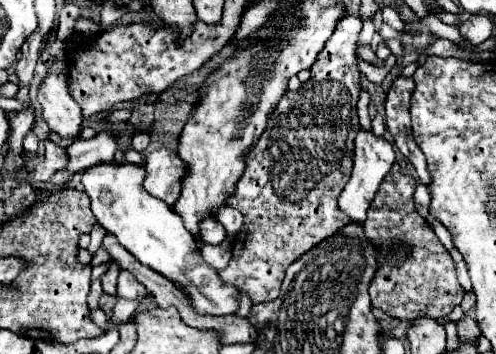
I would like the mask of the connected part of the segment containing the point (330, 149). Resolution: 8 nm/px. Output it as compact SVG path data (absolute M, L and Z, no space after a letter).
M345 16L337 24L333 36L319 52L319 56L333 56L333 66L329 64L333 80L315 82L311 78L307 84L301 86L301 92L305 96L285 94L279 100L275 112L271 114L271 122L267 122L267 130L259 136L257 144L247 154L247 166L243 176L237 180L233 194L227 198L227 204L237 208L243 214L245 222L233 240L233 256L219 274L223 282L235 284L243 294L247 294L253 304L275 300L279 296L287 266L351 222L347 214L339 210L337 198L351 176L353 140L355 132L359 132L357 100L361 92L361 72L357 66L355 48L361 26L361 16Z

